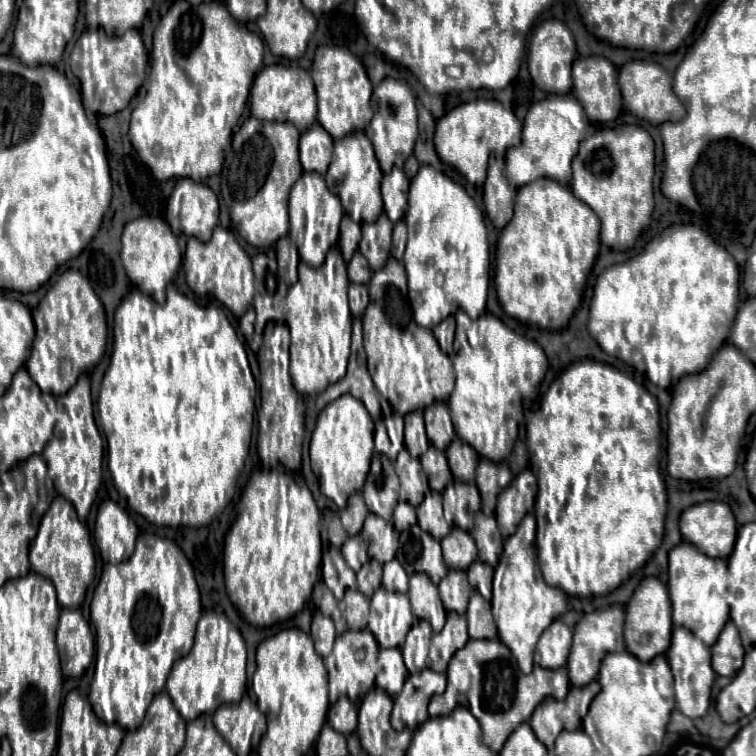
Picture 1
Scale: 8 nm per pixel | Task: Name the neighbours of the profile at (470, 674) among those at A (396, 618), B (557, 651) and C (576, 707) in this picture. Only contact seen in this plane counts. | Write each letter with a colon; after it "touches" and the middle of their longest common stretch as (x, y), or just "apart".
A: apart
B: touches (540, 666)
C: touches (534, 710)

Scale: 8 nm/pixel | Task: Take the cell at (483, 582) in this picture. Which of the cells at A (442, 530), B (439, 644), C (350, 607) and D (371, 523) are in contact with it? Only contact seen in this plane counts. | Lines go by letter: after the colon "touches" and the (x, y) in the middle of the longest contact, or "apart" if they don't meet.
A: apart
B: apart
C: apart
D: apart

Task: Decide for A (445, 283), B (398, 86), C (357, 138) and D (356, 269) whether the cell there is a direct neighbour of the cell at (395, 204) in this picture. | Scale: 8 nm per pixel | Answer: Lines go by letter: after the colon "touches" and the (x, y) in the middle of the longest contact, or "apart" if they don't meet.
A: touches (407, 198)
B: touches (391, 169)
C: touches (380, 193)
D: apart

